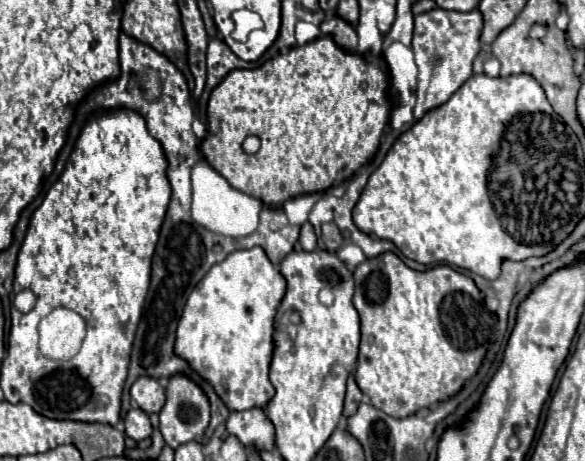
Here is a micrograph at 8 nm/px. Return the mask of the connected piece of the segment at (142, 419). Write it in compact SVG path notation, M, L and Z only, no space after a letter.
M138 407L130 409L126 419L124 419L124 433L128 437L132 437L134 441L142 441L142 439L150 437L152 435L152 425L150 425L148 413L140 411Z

